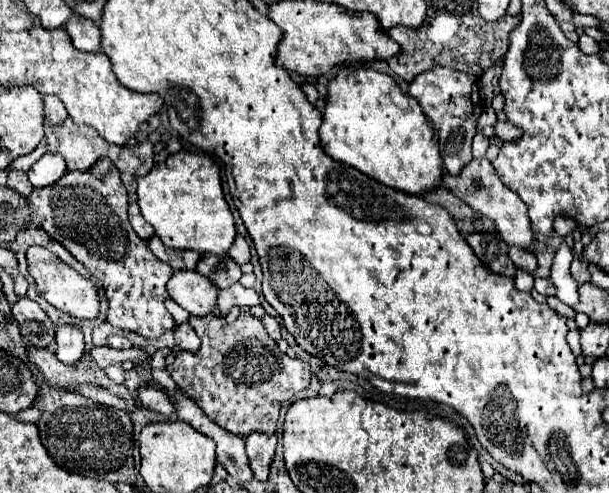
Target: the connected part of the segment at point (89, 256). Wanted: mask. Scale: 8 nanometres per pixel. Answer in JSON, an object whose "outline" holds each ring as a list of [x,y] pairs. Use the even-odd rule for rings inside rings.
{"outline":[[[101,157],[91,169],[79,171],[79,173],[65,173],[59,181],[55,181],[49,187],[33,189],[31,195],[25,197],[31,209],[33,225],[47,231],[53,239],[57,239],[77,261],[81,261],[105,287],[107,299],[109,299],[109,313],[107,321],[113,327],[133,331],[145,339],[159,339],[165,331],[173,329],[173,317],[165,309],[167,289],[165,283],[173,275],[173,269],[159,261],[151,249],[147,247],[147,241],[139,239],[127,219],[127,191],[119,179],[119,169],[107,159]]]}

